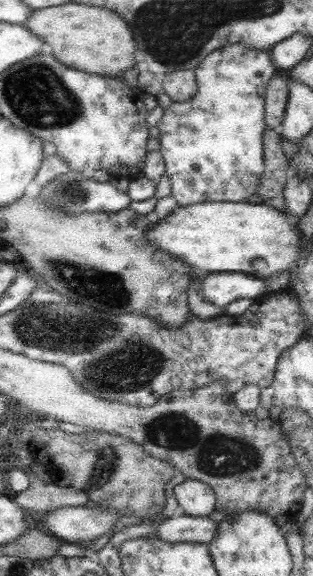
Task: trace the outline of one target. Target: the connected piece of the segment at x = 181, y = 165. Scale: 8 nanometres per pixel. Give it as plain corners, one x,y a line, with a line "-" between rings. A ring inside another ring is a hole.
241,43
227,45
219,50
210,52
194,69
196,76
196,92
186,104
172,104
164,109
163,116
156,124
159,128
160,153
164,158
167,178
171,182
171,198
177,200
178,206
191,206
197,202
246,202
252,194
257,192
257,184
264,170
263,133
268,127
264,118
264,92
267,82
275,76
276,66
271,60
269,51
249,49

